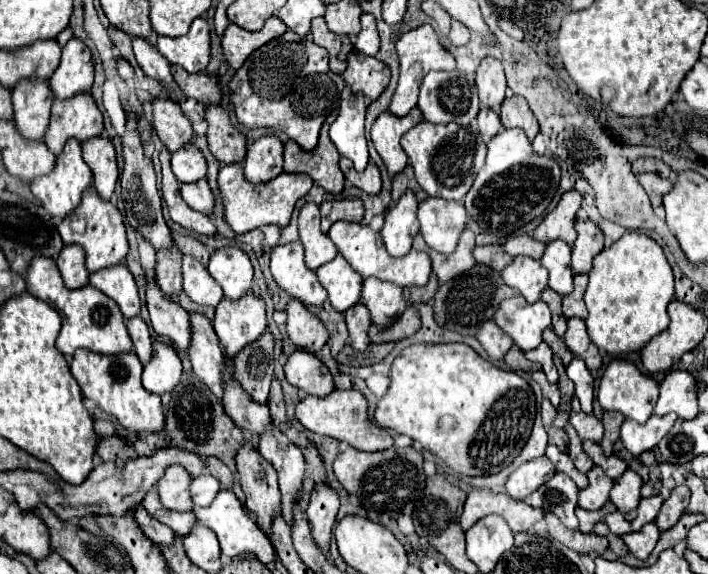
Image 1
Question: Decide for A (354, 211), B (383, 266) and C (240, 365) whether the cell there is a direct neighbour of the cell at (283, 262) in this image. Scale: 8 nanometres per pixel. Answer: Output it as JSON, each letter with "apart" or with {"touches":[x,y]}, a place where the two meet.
{"A":"apart","B":"apart","C":"apart"}

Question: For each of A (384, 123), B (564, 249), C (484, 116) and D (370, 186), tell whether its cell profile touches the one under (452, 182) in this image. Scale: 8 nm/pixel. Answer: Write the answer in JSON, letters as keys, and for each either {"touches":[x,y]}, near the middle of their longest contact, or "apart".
{"A":{"touches":[401,138]},"B":"apart","C":{"touches":[480,132]},"D":"apart"}

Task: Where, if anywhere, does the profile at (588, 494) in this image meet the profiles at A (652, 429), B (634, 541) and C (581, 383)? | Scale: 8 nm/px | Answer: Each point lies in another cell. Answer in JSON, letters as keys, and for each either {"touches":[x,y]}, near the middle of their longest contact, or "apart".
{"A":"apart","B":"apart","C":"apart"}

